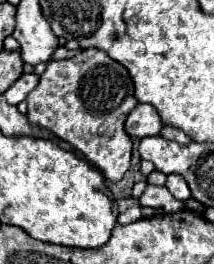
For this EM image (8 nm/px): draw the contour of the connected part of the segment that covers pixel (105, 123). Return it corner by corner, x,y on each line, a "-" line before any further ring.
83,49
75,57
47,63
47,69
39,75
37,89
27,97
27,119
81,151
109,181
119,181
129,167
133,149
131,137
123,127
125,113
135,105
133,81
127,69
101,49

